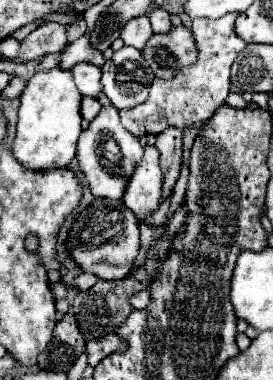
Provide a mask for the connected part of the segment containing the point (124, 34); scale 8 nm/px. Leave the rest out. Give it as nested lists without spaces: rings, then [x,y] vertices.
[[[139,16],[135,20],[129,20],[129,24],[125,24],[125,28],[121,30],[121,38],[127,46],[133,46],[133,48],[145,48],[149,36],[153,36],[153,30],[151,30],[151,22],[147,16]]]

